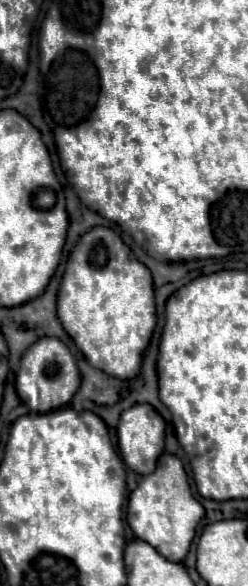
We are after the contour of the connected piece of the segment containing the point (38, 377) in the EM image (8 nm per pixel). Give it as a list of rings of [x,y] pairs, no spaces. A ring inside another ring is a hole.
[[[56,337],[38,339],[24,355],[20,363],[20,371],[16,375],[16,391],[18,397],[30,407],[34,413],[48,413],[52,409],[64,407],[80,385],[80,371],[74,363],[68,347]]]

